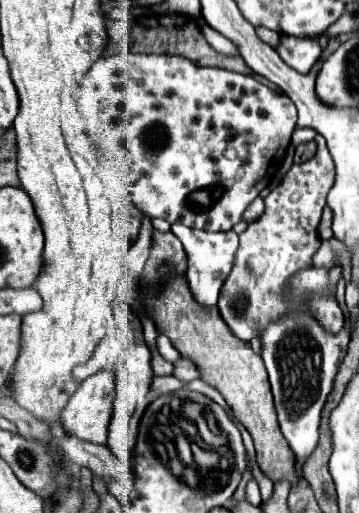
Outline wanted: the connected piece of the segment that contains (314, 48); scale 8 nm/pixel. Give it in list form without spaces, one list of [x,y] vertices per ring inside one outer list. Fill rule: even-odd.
[[[281,37],[281,43],[277,47],[277,53],[281,59],[299,73],[309,73],[317,57],[321,55],[321,47],[317,41],[301,39],[301,37]]]

